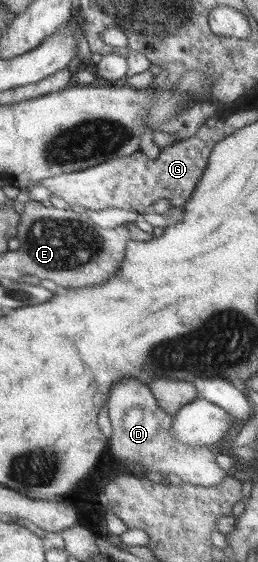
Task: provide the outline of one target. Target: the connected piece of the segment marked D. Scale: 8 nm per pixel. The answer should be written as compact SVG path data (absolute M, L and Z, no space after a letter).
M122 379L116 383L110 393L106 406L112 424L112 435L108 440L108 454L112 454L120 462L136 462L144 470L146 476L153 482L168 476L170 472L179 476L184 483L196 486L214 486L224 477L231 476L216 464L219 451L212 446L188 446L174 440L172 431L172 416L166 414L148 385L136 379Z

